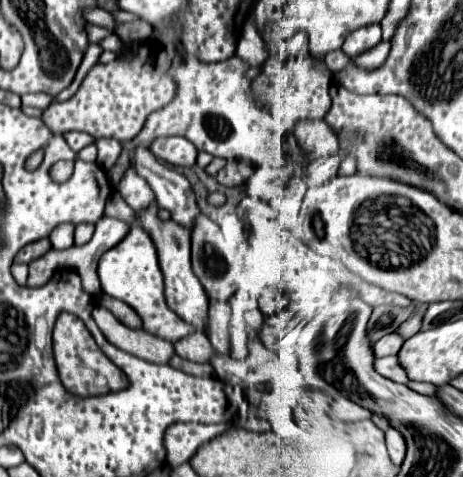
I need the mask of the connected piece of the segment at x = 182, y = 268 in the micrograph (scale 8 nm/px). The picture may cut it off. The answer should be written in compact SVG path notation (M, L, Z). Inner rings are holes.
M150 203L146 209L142 209L140 225L144 227L144 231L150 235L150 239L156 245L160 269L164 273L164 285L166 285L164 295L166 295L168 307L176 315L180 315L184 321L192 323L198 331L208 333L208 297L204 293L204 287L198 281L198 277L192 273L192 265L190 265L190 231L186 227L182 227L180 223L172 221L172 219L162 221L158 217L158 205L156 203Z

